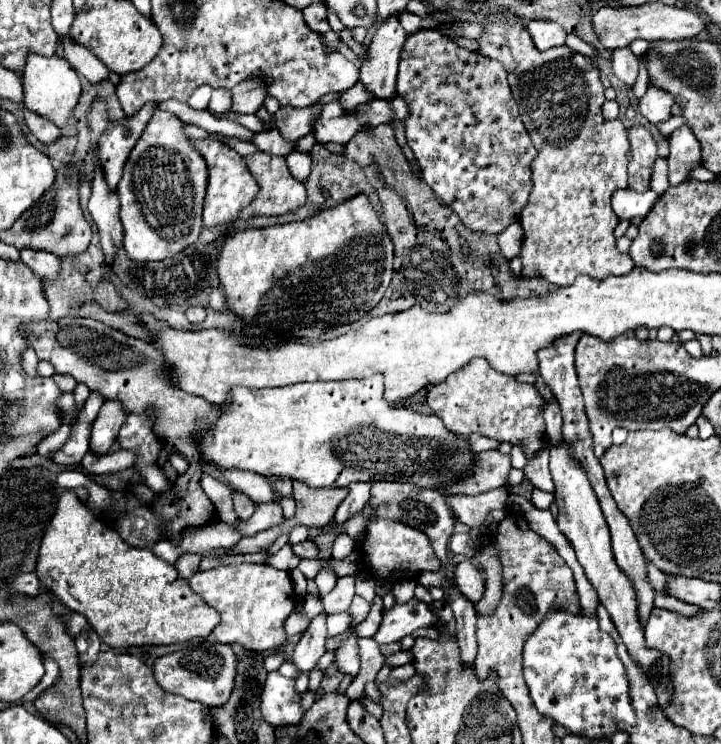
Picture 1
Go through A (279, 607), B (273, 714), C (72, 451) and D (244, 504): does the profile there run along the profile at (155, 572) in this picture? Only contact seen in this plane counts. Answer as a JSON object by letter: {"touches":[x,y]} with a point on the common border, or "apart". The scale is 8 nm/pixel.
{"A":{"touches":[208,604]},"B":"apart","C":"apart","D":"apart"}

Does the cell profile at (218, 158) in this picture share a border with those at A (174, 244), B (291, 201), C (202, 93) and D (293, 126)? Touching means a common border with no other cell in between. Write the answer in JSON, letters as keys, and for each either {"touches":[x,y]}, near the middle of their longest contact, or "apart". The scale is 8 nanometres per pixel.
{"A":{"touches":[207,178]},"B":{"touches":[254,180]},"C":"apart","D":"apart"}

